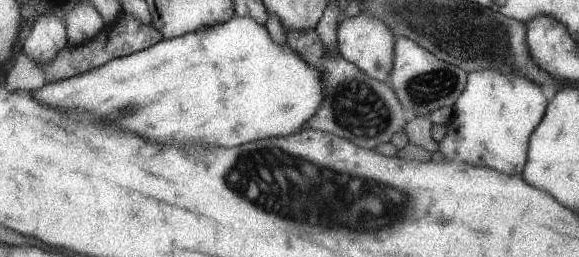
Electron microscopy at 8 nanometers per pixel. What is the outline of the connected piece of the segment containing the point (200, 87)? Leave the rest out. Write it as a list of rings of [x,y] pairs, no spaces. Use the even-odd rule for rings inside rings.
[[[233,16],[225,23],[215,23],[215,27],[203,27],[195,33],[161,39],[83,75],[47,83],[35,93],[35,97],[49,105],[93,111],[113,123],[121,123],[123,129],[131,129],[147,141],[193,143],[195,139],[195,143],[233,147],[265,137],[285,137],[304,127],[321,105],[325,93],[323,87],[321,69],[311,67],[289,45],[275,43],[263,24],[255,23],[249,17]]]

